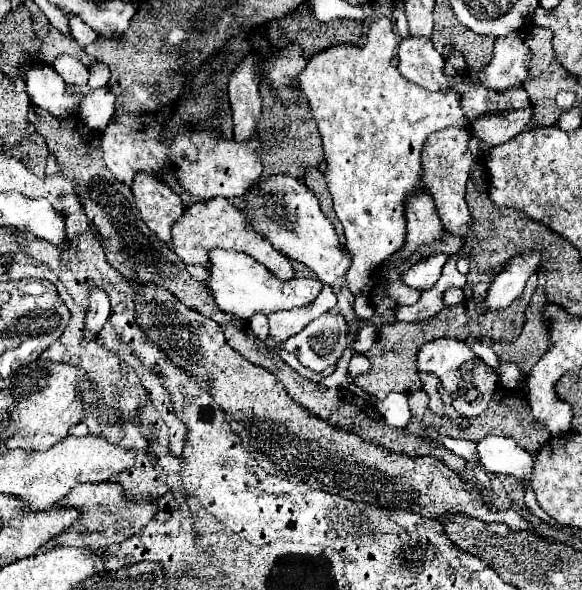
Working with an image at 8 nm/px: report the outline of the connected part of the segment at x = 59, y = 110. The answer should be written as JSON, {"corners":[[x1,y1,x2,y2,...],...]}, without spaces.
{"corners":[[34,66,26,72,26,92,32,104,48,110,58,118,76,114,82,98,82,94,68,96,66,82,50,66]]}

